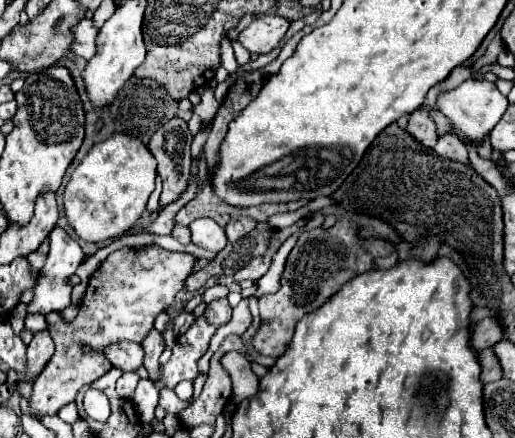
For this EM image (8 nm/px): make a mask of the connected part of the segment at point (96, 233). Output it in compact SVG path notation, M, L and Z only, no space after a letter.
M114 133L106 141L96 143L88 151L88 155L82 159L82 163L74 169L70 183L66 185L66 191L64 191L66 217L68 217L68 223L76 229L78 237L84 241L104 241L104 239L126 233L144 213L148 197L154 191L154 183L156 183L156 175L158 175L156 167L158 165L154 161L148 145L144 145L140 137L126 135L126 133Z

